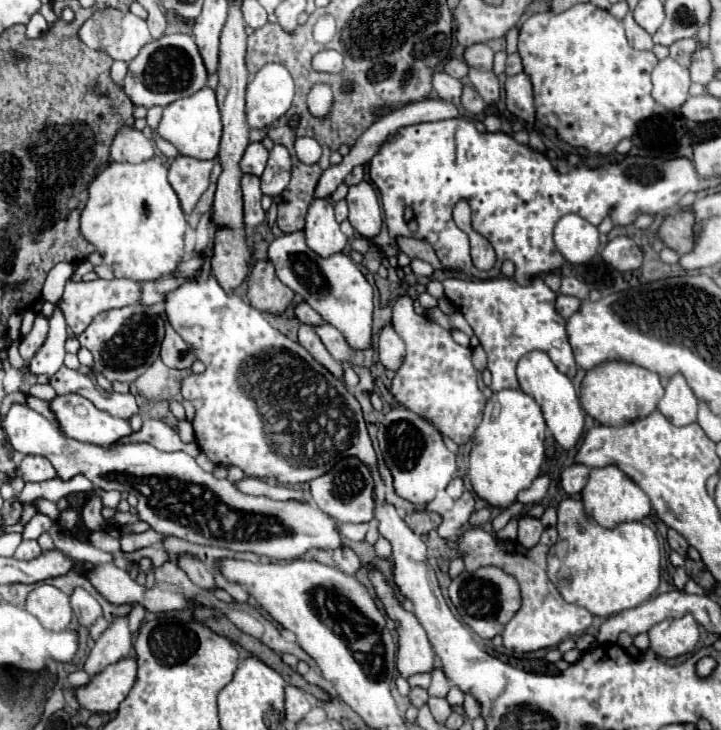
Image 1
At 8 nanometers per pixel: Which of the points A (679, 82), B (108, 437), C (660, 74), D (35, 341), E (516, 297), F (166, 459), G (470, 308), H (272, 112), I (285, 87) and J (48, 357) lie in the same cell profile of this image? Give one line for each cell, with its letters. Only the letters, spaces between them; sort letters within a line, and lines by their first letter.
A C
B
D
E G
F
H I
J

